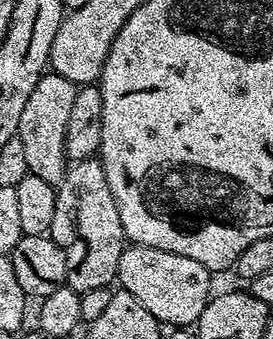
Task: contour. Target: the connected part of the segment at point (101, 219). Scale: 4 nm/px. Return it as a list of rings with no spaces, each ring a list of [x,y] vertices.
[[[99,158],[77,159],[64,172],[64,179],[56,187],[54,201],[54,221],[50,232],[52,240],[59,245],[66,257],[65,284],[75,291],[89,291],[109,286],[116,279],[118,261],[126,246],[122,221],[118,217],[118,205],[114,195],[110,193],[110,185],[106,185],[106,175]]]

